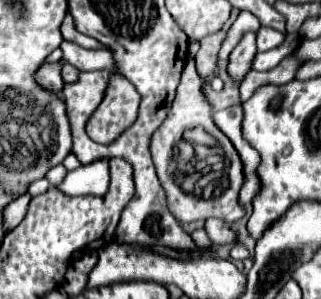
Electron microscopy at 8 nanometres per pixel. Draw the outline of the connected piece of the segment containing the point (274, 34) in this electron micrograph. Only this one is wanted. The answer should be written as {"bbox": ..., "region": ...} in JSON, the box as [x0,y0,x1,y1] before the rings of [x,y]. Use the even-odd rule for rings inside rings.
{"bbox":[257,26,285,52],"region":[[[261,26],[257,30],[257,50],[259,52],[265,52],[265,50],[271,50],[271,48],[277,48],[281,42],[285,40],[285,36],[273,28],[267,28],[267,26]]]}

